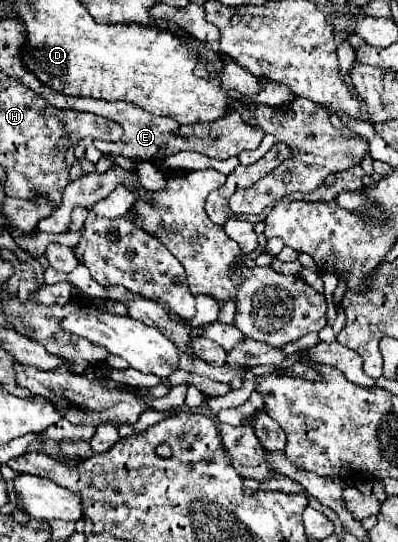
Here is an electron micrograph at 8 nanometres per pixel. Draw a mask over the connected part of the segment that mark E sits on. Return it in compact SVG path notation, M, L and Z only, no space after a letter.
M40 84L36 88L36 92L52 106L56 108L70 108L70 110L80 110L80 112L92 112L104 118L110 118L114 122L118 122L124 128L124 138L120 140L124 144L124 152L120 150L104 150L102 154L106 156L126 156L132 160L140 160L140 162L156 162L162 160L166 156L172 156L176 152L182 150L192 150L192 152L200 152L206 154L210 158L216 160L226 160L230 156L238 156L244 150L256 150L258 144L264 138L264 132L258 126L250 126L242 120L242 116L238 112L228 112L224 118L212 122L212 124L190 124L190 126L180 126L176 120L170 120L166 116L152 116L142 108L134 108L128 102L106 102L106 100L94 100L94 98L72 98L72 96L64 96L52 88L46 88L44 84Z

